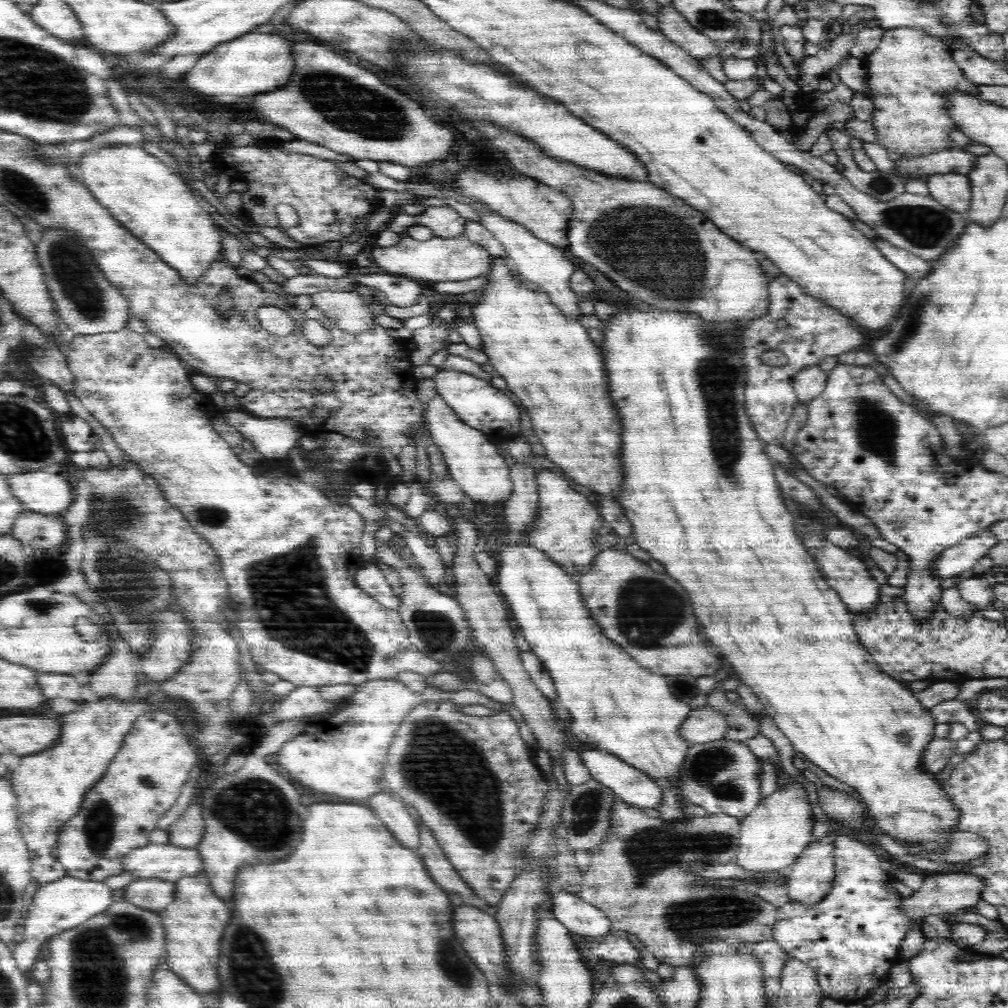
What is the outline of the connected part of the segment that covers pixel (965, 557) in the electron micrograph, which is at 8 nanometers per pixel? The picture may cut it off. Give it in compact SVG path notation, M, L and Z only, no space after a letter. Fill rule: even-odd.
M988 526L982 532L972 536L972 538L965 538L950 547L946 552L938 558L936 562L936 575L941 577L941 580L948 580L952 576L959 576L966 570L971 570L978 564L980 558L986 556L986 552L992 548L998 541L990 532Z

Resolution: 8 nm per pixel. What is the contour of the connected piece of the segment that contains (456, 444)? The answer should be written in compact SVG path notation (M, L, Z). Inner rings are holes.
M432 394L425 407L423 414L425 430L433 436L434 444L441 449L441 455L446 461L445 466L450 469L451 476L467 494L467 498L480 506L485 503L486 506L483 508L489 507L490 504L506 502L513 494L514 484L510 478L510 468L507 467L498 445L490 441L480 429L475 429L462 421L442 397Z

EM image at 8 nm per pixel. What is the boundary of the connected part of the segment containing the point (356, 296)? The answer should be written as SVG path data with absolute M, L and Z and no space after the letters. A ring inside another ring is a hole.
M324 289L310 295L314 307L333 319L340 329L358 334L375 325L373 314L364 304L360 291Z

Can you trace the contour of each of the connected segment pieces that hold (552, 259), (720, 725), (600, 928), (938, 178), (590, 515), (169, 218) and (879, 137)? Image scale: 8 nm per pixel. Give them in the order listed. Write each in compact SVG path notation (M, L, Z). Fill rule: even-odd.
M484 207L473 208L480 217L480 223L504 245L507 257L516 264L516 272L522 278L538 284L540 292L546 294L547 298L550 298L560 308L562 314L566 315L567 318L574 319L574 322L578 322L576 318L581 315L578 303L582 296L570 288L568 280L577 270L576 266L572 266L572 262L566 258L566 254L562 254L562 250L553 244L539 240L532 232L527 231L526 228L522 228L520 224L516 224L512 220L492 215Z
M706 706L692 710L681 726L680 735L689 745L702 745L722 739L728 730L728 721L722 713Z
M562 890L560 894L556 894L554 903L554 916L557 917L566 928L569 928L570 932L574 932L575 935L586 939L587 942L604 942L605 936L612 932L610 919L605 915L605 912L596 908L593 904L584 901L580 895Z
M946 172L928 176L926 186L930 197L952 212L965 214L970 211L972 181L968 174Z
M541 469L537 470L535 479L540 486L540 520L536 524L536 532L526 536L522 542L526 544L530 540L532 546L544 550L566 572L582 572L591 564L590 560L594 560L596 553L610 544L616 544L618 536L604 522L598 506L590 503L584 494L580 494L580 490L574 490L572 482L568 482L564 476Z
M110 145L93 150L90 154L86 154L71 172L86 185L93 198L98 200L123 228L150 247L163 263L178 272L183 282L198 284L200 279L205 278L209 268L222 260L220 230L211 216L200 206L198 194L179 173L174 172L170 166L166 166L141 146Z
M908 25L900 26L900 28L887 29L886 34L884 34L884 38L882 38L882 42L880 42L880 46L878 46L878 48L876 48L876 52L872 52L872 54L870 54L870 58L868 58L868 87L870 87L869 96L871 96L869 100L871 100L874 106L874 120L872 120L871 126L873 126L875 130L876 142L888 151L908 156L934 154L938 151L950 149L952 140L948 138L948 132L950 132L950 130L956 130L956 121L954 121L954 117L950 115L950 108L946 108L946 106L950 106L950 102L948 102L948 104L944 104L944 100L942 100L942 92L944 92L944 90L952 90L952 88L954 88L954 90L962 90L961 94L969 94L969 96L973 98L973 96L978 96L978 86L974 86L972 82L964 80L962 70L958 70L956 62L950 58L948 50L946 50L946 46L944 46L944 43L941 40L936 40L936 38L932 38L932 36L922 34L922 30L912 30L912 28L904 28L904 26Z

